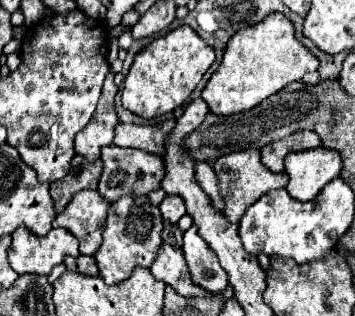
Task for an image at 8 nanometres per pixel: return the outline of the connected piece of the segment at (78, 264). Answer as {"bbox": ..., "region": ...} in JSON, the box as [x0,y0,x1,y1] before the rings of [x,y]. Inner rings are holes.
{"bbox":[64,256,98,276],"region":[[[68,256],[64,260],[64,266],[72,272],[78,272],[78,274],[86,274],[86,276],[98,276],[98,266],[96,266],[96,260],[90,258],[90,256],[78,256],[78,258],[72,258]]]}

